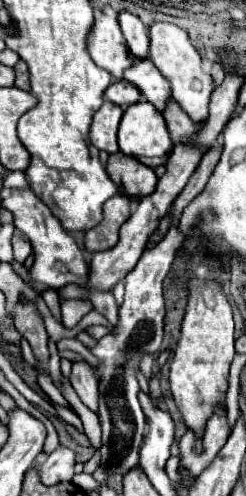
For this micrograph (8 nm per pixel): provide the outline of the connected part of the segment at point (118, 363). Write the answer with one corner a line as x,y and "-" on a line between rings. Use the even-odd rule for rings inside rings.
211,147
193,177
189,179
187,187
181,191
181,195
173,203
173,225
167,231
167,235
151,249
147,249
133,271
125,277
125,301
119,307
119,321
113,327
111,333
101,337
97,341
97,347
91,351
97,359
97,373
99,373
99,423
103,429
103,439
99,447
101,465
99,469
105,471
107,477
113,477
115,473
125,475
129,469
133,469
139,463
139,449
143,443
145,433
145,415
141,411
141,405
137,401
139,395
139,381
137,371
139,363
145,355
155,355
163,341
163,319
165,319
165,307
163,307
163,281
171,269
171,261
177,249
181,249
183,235
177,231
181,211
191,203
195,195
199,195
205,189
205,183
209,179
209,173
217,165
221,155
221,147

